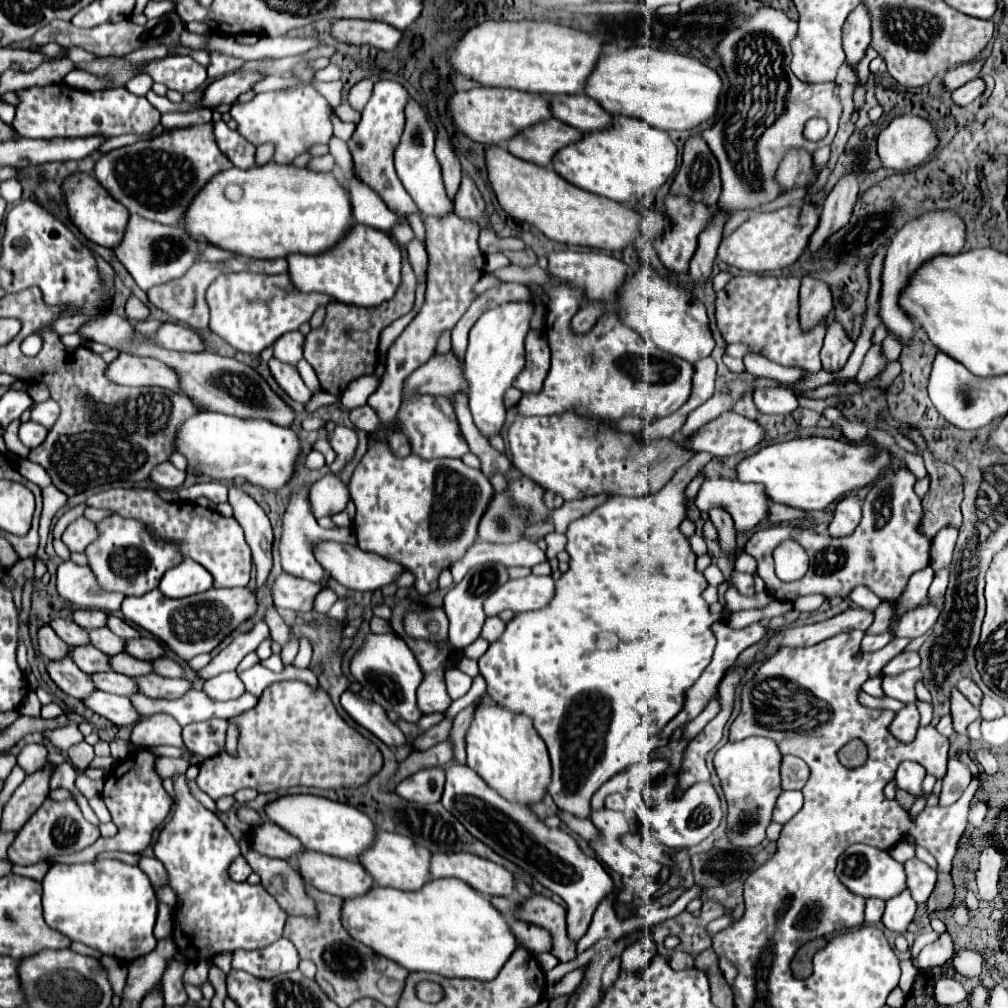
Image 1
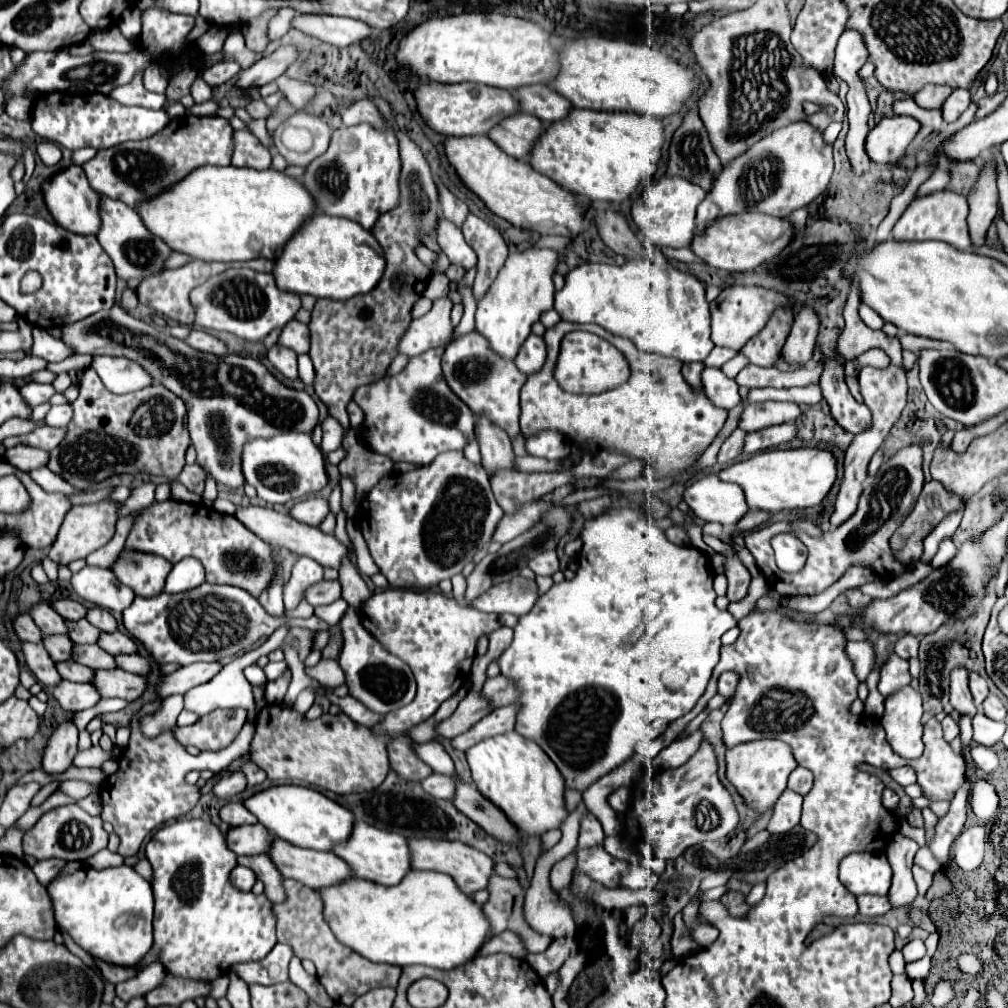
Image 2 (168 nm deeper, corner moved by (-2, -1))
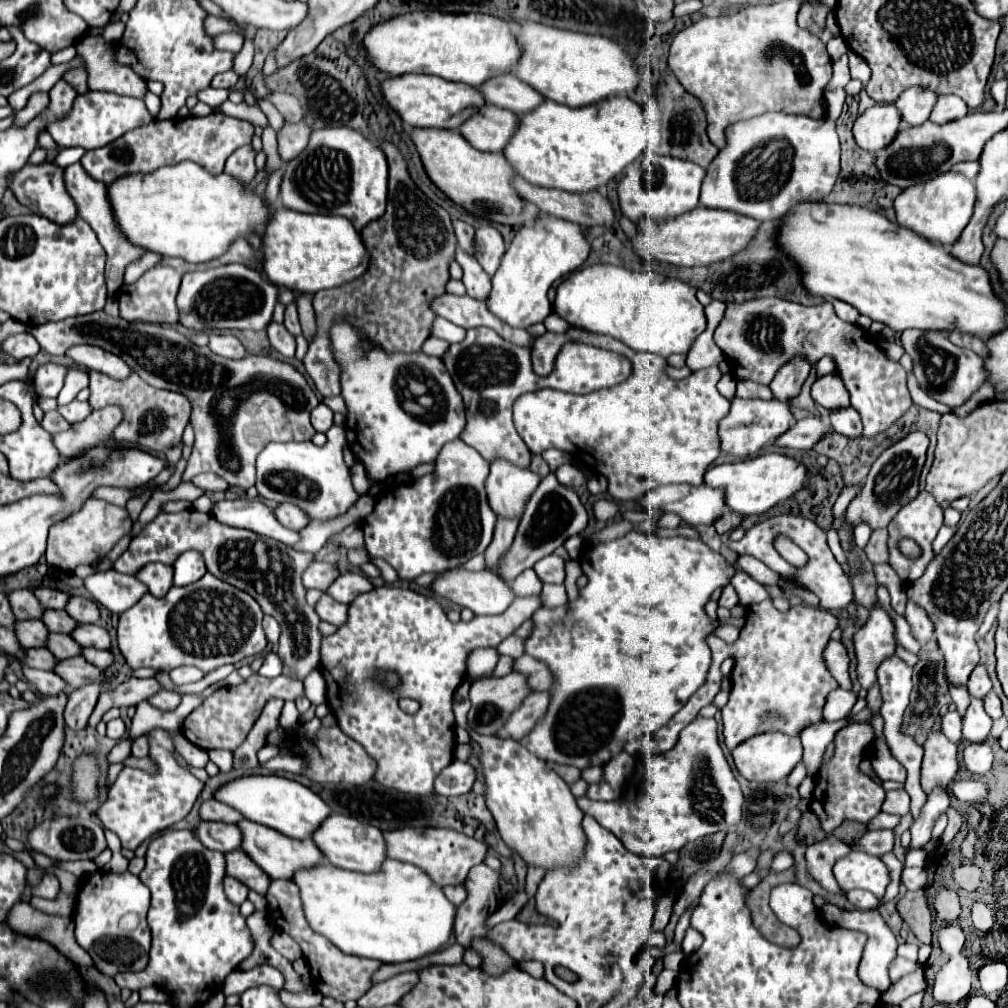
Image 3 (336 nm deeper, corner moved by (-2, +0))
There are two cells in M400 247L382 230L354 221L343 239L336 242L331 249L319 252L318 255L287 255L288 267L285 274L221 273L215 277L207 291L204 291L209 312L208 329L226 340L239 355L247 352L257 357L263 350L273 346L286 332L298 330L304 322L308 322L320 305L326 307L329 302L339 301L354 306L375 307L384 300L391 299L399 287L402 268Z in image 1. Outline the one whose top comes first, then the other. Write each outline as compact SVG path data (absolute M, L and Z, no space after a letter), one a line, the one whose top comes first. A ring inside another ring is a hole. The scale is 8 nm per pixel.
M354 221L352 227L349 227L345 232L343 239L336 242L331 249L319 252L318 255L299 253L287 255L288 267L286 274L291 279L291 284L303 292L327 294L327 296L333 297L334 301L344 302L344 304L375 307L382 304L384 300L391 299L397 287L399 287L402 268L402 251L400 247L392 237L382 232L382 230L364 226Z
M250 272L221 273L216 276L207 291L204 291L204 300L207 302L209 320L208 329L226 340L239 355L243 352L259 356L263 350L273 346L286 332L298 330L305 322L308 322L315 310L320 305L326 307L329 302L334 301L333 297L319 292L303 292L291 284L291 279L285 274L261 274Z

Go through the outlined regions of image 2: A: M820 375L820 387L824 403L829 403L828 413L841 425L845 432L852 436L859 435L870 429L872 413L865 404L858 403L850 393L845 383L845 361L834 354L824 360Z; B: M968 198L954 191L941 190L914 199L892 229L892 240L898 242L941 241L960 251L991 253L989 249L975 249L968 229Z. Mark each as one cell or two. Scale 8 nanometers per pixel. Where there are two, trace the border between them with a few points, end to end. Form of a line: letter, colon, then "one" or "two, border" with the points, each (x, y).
A: one
B: one

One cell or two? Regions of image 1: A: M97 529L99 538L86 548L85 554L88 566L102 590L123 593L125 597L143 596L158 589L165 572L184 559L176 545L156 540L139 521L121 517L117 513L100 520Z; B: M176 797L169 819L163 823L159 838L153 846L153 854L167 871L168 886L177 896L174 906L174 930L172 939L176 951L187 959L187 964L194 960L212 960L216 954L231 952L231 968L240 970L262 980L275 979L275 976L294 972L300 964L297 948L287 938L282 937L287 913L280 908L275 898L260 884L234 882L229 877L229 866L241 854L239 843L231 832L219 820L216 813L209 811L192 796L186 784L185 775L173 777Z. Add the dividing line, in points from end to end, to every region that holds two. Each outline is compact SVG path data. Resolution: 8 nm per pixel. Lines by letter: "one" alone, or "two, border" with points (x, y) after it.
A: one
B: two, border (281, 937), (265, 947), (249, 950), (238, 949), (231, 952)

